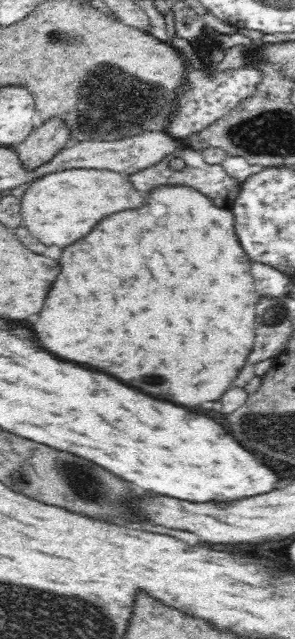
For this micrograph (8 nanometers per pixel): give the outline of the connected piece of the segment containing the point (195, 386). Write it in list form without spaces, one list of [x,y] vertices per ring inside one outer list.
[[[156,188],[148,196],[150,208],[142,212],[118,212],[102,220],[92,234],[88,234],[84,240],[68,246],[62,252],[60,264],[62,272],[58,274],[52,292],[48,292],[48,298],[44,302],[44,308],[34,324],[34,334],[40,338],[40,346],[52,354],[56,354],[62,360],[68,362],[78,362],[78,364],[88,364],[96,370],[108,372],[122,380],[126,386],[134,386],[146,394],[152,394],[156,398],[174,402],[178,406],[200,406],[202,402],[216,402],[222,398],[222,394],[228,390],[228,386],[238,378],[236,372],[240,372],[246,364],[246,358],[254,346],[254,320],[256,320],[256,292],[254,292],[254,280],[250,276],[250,260],[244,254],[236,232],[234,232],[234,216],[230,210],[224,210],[224,207],[216,208],[212,200],[202,196],[200,192],[192,188]]]

